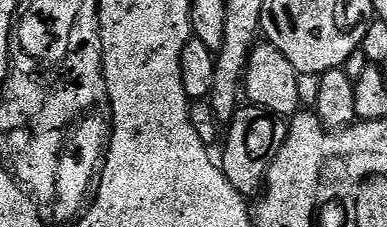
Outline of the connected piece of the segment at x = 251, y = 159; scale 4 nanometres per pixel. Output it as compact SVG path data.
M246 105L235 113L234 120L228 125L227 131L230 132L227 135L225 132L224 135L226 152L222 159L220 155L222 172L226 174L228 181L232 181L232 189L236 189L241 195L254 197L265 188L266 174L286 143L287 126L285 118L273 115L263 107Z

